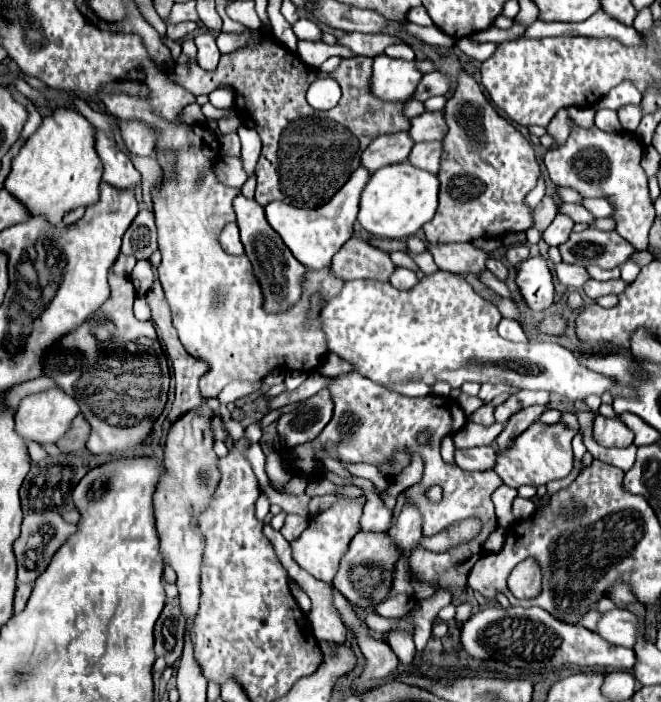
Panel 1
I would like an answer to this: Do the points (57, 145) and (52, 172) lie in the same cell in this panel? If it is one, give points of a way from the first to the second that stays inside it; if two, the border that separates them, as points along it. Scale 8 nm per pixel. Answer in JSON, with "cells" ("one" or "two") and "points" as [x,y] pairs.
{"cells":"one","points":[[55,164]]}

